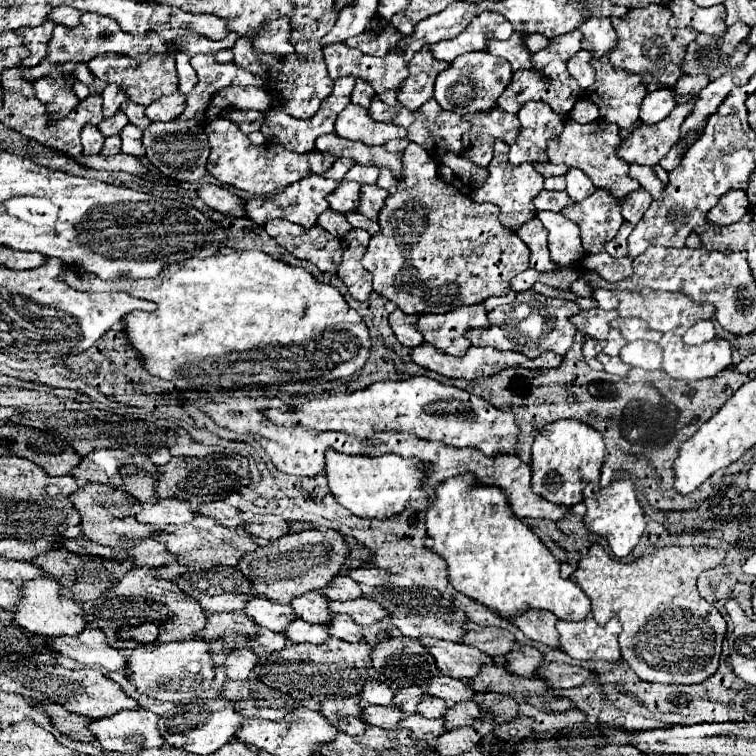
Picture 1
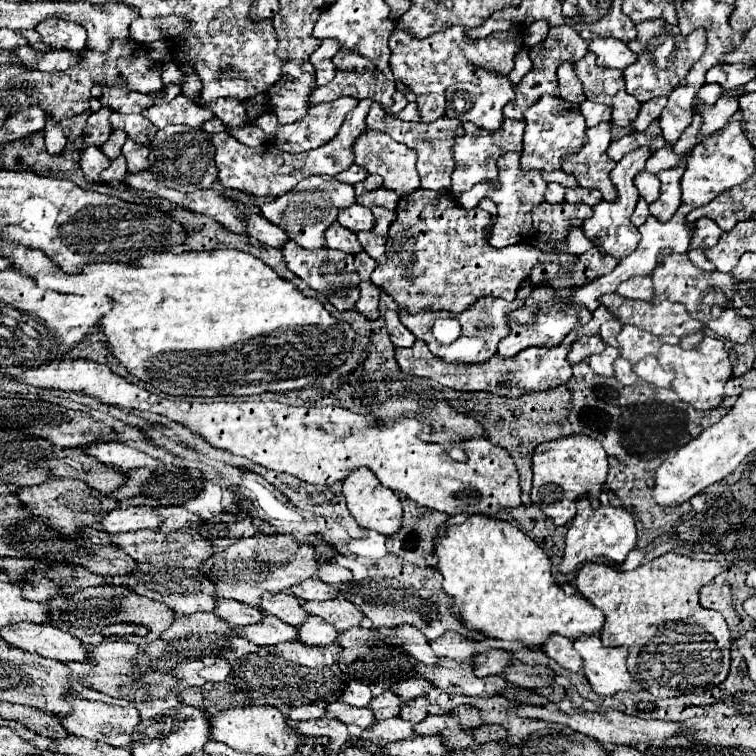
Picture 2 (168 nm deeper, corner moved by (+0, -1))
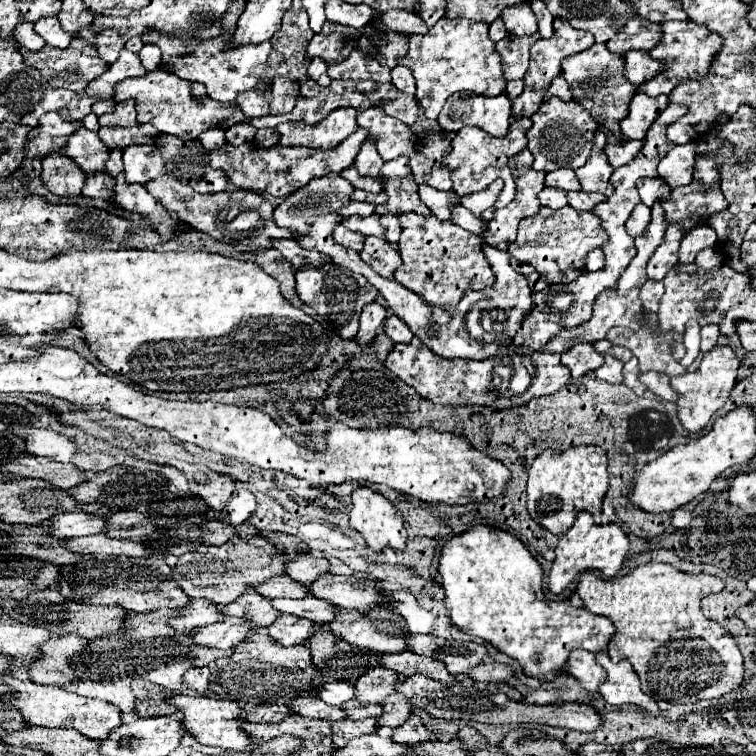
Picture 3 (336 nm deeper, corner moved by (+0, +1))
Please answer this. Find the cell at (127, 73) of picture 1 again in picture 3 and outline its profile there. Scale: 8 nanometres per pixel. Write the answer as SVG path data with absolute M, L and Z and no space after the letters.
M125 100L125 102L117 104L113 114L103 114L99 118L99 124L101 126L137 126L133 100Z

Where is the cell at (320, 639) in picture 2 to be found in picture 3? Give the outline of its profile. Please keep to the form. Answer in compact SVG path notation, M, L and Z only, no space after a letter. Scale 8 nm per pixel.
M281 614L277 618L277 622L273 622L267 628L267 634L273 642L281 644L281 646L297 646L301 642L305 642L317 628L317 624L307 622L305 618L297 618L291 614Z

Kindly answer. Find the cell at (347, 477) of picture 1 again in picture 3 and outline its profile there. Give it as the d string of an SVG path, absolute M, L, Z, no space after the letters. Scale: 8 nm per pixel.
M367 486L353 492L351 508L351 528L355 528L373 552L383 548L405 550L407 530L403 528L403 518L399 510L381 494Z

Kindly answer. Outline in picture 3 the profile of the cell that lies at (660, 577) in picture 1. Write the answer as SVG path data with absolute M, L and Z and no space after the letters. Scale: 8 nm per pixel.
M649 562L649 564L643 564L643 566L637 566L637 570L621 576L621 578L611 578L611 580L601 580L597 578L593 572L585 572L577 584L577 594L581 596L583 600L583 606L589 608L589 612L593 614L599 614L599 616L607 616L615 626L617 626L617 632L613 636L613 640L609 642L609 658L613 662L619 662L619 660L629 660L637 672L637 676L641 678L641 690L645 690L645 694L657 698L657 700L665 700L665 702L671 702L671 704L691 704L691 702L699 702L699 700L713 700L713 698L721 698L723 694L727 692L733 692L735 688L741 686L743 682L743 674L745 674L745 668L743 668L743 656L739 652L739 648L735 646L735 640L727 634L727 630L723 630L719 624L707 620L701 612L701 600L709 594L715 594L715 592L721 592L725 588L723 580L717 578L717 576L709 576L709 574L683 574L679 570L675 570L673 566L669 564L661 564L661 562Z

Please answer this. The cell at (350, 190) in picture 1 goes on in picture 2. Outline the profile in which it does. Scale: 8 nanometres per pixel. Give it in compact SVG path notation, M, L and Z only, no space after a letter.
M353 202L349 208L341 208L337 222L353 232L371 230L373 228L373 214L371 214L371 208L365 208L363 204Z

